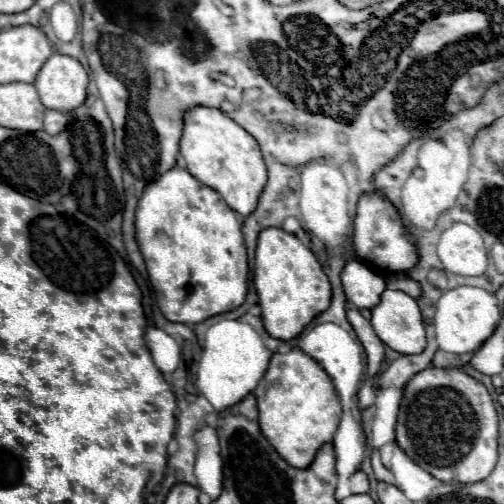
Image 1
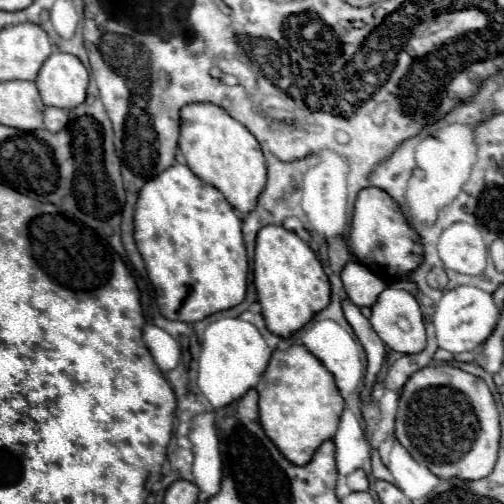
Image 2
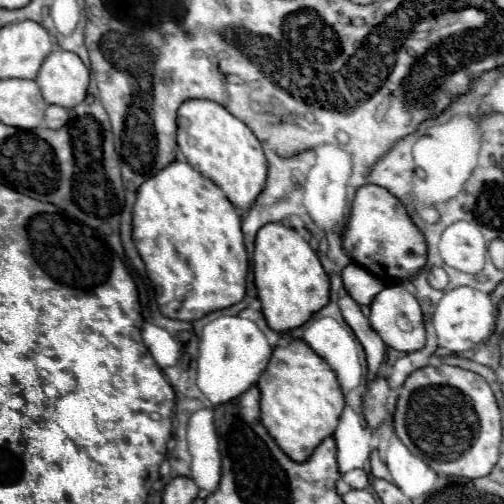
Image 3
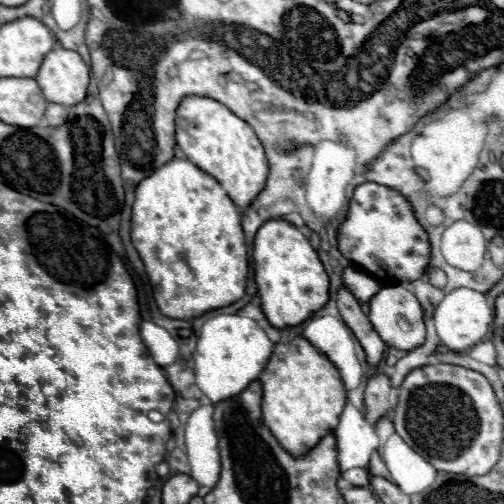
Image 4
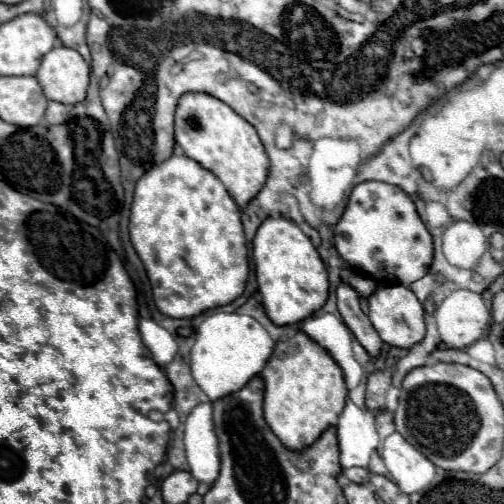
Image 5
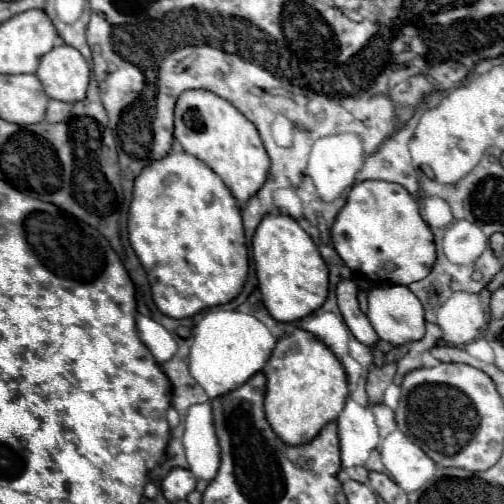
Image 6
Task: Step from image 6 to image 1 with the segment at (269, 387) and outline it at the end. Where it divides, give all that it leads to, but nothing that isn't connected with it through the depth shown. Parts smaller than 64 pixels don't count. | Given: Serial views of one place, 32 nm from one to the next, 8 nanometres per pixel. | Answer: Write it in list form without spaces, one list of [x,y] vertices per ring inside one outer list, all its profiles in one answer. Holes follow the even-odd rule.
[[[294,348],[286,354],[272,354],[270,366],[256,386],[254,396],[260,412],[260,430],[292,468],[308,468],[316,458],[316,452],[332,442],[342,414],[340,400],[328,374],[302,350]]]

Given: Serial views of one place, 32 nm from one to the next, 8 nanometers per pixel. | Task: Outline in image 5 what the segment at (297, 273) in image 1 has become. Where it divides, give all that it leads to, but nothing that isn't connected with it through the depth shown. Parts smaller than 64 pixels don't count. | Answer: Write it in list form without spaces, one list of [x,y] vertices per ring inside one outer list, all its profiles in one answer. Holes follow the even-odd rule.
[[[284,216],[266,218],[254,236],[256,280],[262,306],[276,326],[298,324],[328,300],[328,272],[310,238]]]

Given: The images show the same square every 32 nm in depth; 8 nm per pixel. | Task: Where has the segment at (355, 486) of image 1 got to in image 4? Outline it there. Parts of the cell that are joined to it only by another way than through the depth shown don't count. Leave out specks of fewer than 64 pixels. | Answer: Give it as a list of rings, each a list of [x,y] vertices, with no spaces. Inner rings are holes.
[[[352,468],[352,470],[344,472],[342,478],[344,478],[346,482],[350,482],[352,486],[360,486],[360,488],[364,488],[364,486],[370,484],[370,474],[368,474],[368,470],[364,470],[364,468]]]

